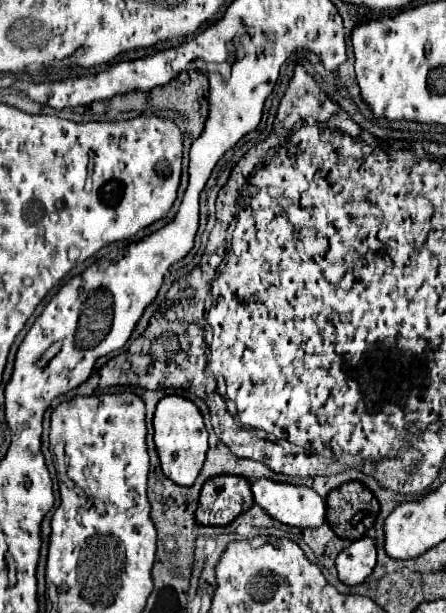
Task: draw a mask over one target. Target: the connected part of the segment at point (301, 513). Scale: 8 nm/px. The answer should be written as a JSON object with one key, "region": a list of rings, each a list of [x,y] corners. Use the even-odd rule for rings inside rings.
{"region":[[[259,478],[251,484],[255,502],[275,520],[299,528],[319,528],[325,524],[323,498],[307,488]]]}

